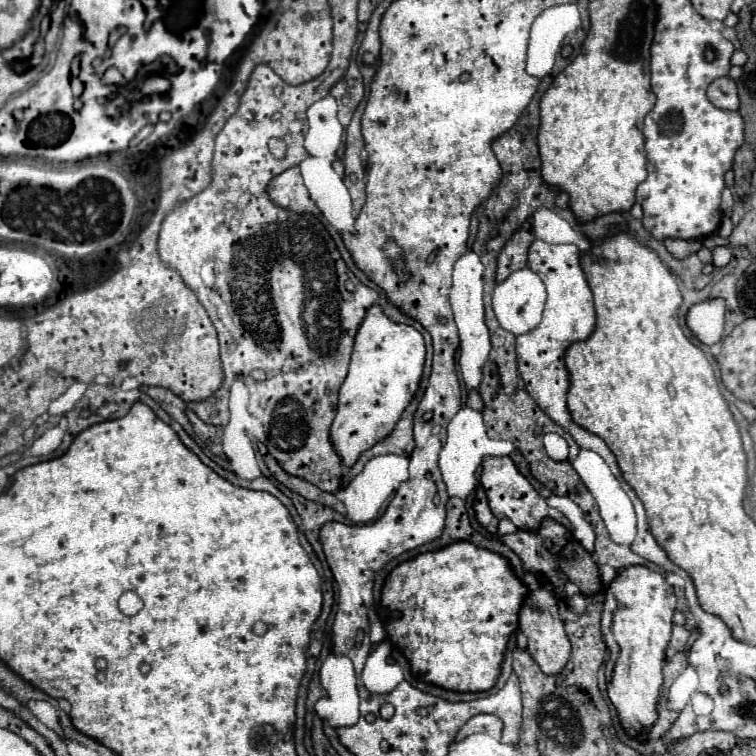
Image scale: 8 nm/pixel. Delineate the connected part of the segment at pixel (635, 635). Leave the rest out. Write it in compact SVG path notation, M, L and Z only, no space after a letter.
M632 565L618 573L618 577L606 589L602 607L602 639L610 651L606 661L606 691L608 699L616 707L620 727L632 739L646 743L650 729L658 719L658 697L664 683L662 667L666 659L666 647L672 637L672 615L676 611L676 597L672 585L664 575Z

